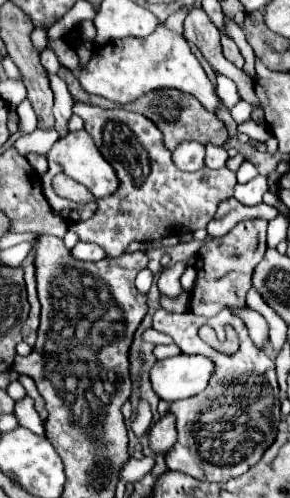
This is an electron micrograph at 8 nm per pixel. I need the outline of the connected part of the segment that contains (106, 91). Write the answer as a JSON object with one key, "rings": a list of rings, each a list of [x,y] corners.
{"rings":[[[159,25],[155,33],[145,39],[125,37],[97,47],[89,63],[79,71],[79,81],[87,93],[105,97],[119,105],[131,103],[149,91],[171,87],[195,95],[211,113],[219,113],[219,109],[223,107],[215,85],[205,75],[197,57],[191,53],[189,43],[179,33],[173,33],[163,25]]]}

